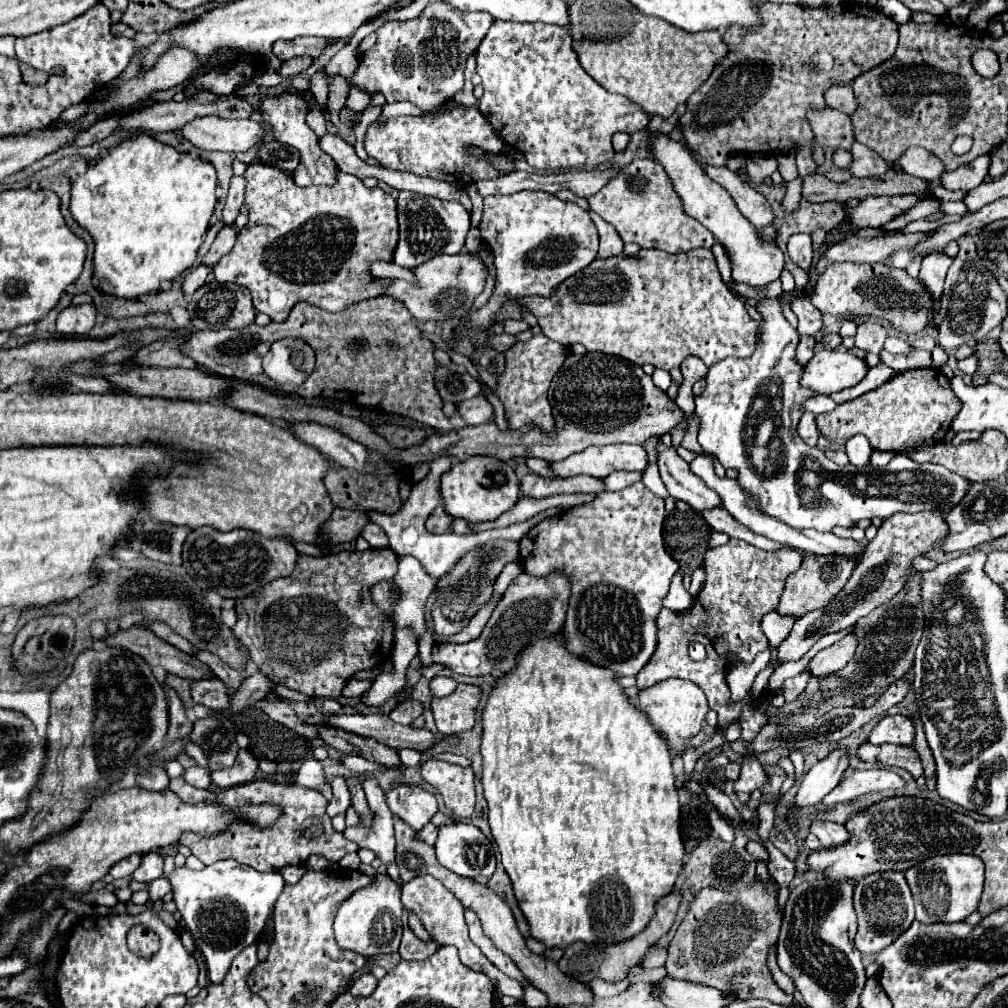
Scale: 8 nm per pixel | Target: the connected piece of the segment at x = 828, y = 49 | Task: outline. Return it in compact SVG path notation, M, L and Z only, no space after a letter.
M768 1L760 5L760 15L766 19L762 27L728 27L722 35L728 45L728 55L718 61L708 81L690 95L686 101L686 113L678 121L684 141L706 165L726 167L732 155L780 155L780 149L800 149L810 145L814 133L808 121L808 111L826 109L824 93L832 85L850 85L860 73L888 61L898 45L898 25L884 17L876 7L868 5L840 3L812 9Z

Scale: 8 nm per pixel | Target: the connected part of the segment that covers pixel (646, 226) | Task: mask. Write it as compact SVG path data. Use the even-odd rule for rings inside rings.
M650 157L634 159L630 165L622 167L600 193L588 197L588 203L592 211L614 225L624 243L638 243L642 249L660 249L666 253L690 251L696 247L712 249L714 245L712 233L682 211L682 203L664 169Z

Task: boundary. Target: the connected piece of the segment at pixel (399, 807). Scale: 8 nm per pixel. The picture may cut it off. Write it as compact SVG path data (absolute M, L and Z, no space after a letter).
M400 785L386 793L390 811L404 819L414 831L422 831L438 813L438 801L434 793L424 791L418 785Z

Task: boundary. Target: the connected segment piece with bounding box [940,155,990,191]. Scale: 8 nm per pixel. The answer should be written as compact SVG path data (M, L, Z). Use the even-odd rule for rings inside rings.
M982 155L982 157L976 157L974 161L966 163L966 165L960 165L954 171L944 173L940 177L940 183L944 189L966 189L966 191L970 191L982 183L982 179L988 173L988 167L990 167L990 155Z

